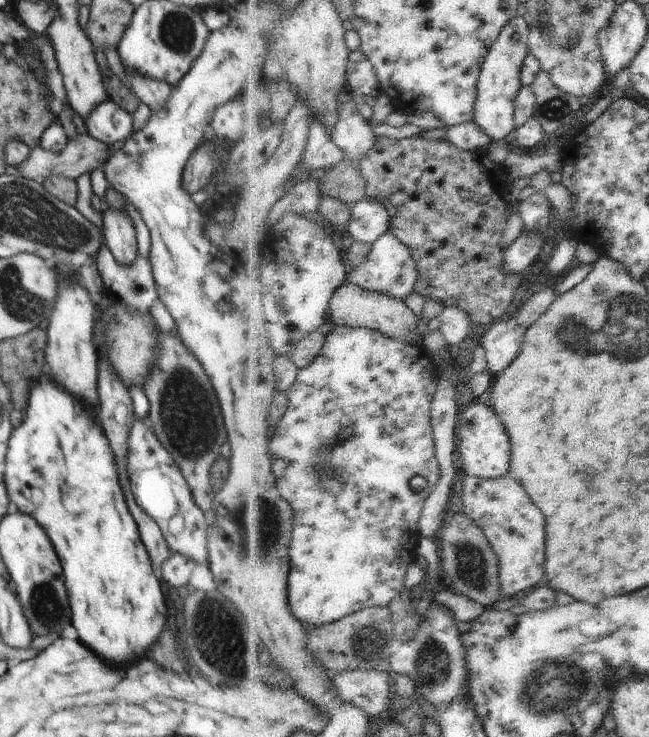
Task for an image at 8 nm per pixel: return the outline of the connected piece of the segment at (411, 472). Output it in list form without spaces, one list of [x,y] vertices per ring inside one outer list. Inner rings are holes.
[[[337,325],[327,336],[324,348],[317,359],[308,367],[301,370],[295,382],[288,412],[284,420],[276,428],[274,442],[271,444],[274,472],[278,477],[278,486],[282,496],[294,504],[296,510],[296,534],[294,534],[294,548],[291,556],[291,577],[289,580],[289,599],[294,614],[309,629],[320,628],[346,618],[348,615],[364,610],[368,607],[388,607],[390,602],[406,590],[406,574],[418,556],[420,538],[423,537],[419,522],[421,521],[426,503],[439,483],[443,473],[443,466],[438,460],[433,419],[433,402],[435,401],[442,368],[440,368],[432,348],[423,344],[411,343],[404,339],[388,336],[386,333],[370,327],[349,327]],[[416,476],[427,479],[428,488],[416,491],[412,480]]]

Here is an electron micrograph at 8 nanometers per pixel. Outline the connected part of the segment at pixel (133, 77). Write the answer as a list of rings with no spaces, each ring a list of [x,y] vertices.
[[[125,68],[127,79],[132,85],[131,91],[149,106],[150,110],[158,111],[163,108],[167,100],[171,97],[173,88],[164,81],[157,81],[141,74],[134,73]]]

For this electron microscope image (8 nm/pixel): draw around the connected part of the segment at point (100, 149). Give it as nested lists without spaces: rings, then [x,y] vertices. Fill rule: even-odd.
[[[77,134],[74,139],[69,139],[66,147],[62,152],[52,152],[44,150],[41,146],[31,149],[28,158],[22,164],[16,167],[22,177],[35,180],[42,183],[48,177],[64,177],[74,179],[82,174],[91,174],[99,166],[110,158],[112,152],[109,149],[110,145],[96,140],[93,136],[86,134]]]

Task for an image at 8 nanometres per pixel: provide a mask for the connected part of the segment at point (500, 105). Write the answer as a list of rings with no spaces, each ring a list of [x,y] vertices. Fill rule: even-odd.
[[[525,16],[516,17],[502,31],[498,42],[492,47],[483,67],[479,83],[477,114],[472,121],[477,122],[488,136],[498,143],[503,143],[514,130],[517,130],[517,100],[524,88],[523,68],[526,59],[532,54],[529,36],[532,32],[530,23]]]

